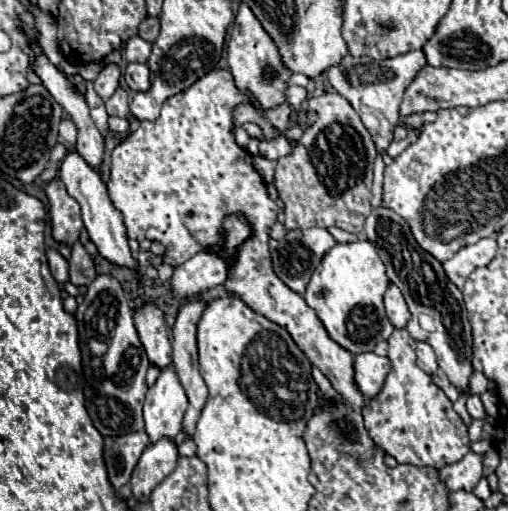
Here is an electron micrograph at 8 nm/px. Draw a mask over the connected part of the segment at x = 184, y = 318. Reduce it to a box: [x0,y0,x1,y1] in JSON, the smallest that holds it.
[172,299,208,437]

